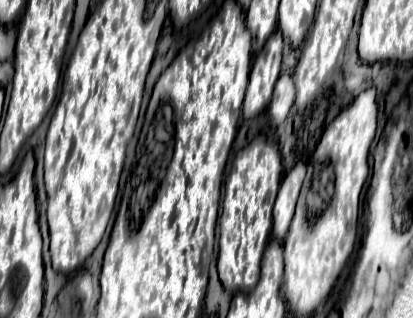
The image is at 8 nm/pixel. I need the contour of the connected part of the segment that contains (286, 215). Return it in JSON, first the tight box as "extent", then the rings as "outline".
{"extent":[272,162,306,240],"outline":[[[296,162],[294,168],[284,176],[280,184],[278,198],[274,204],[274,226],[272,226],[272,236],[278,240],[282,240],[288,232],[304,174],[306,174],[306,162]]]}

